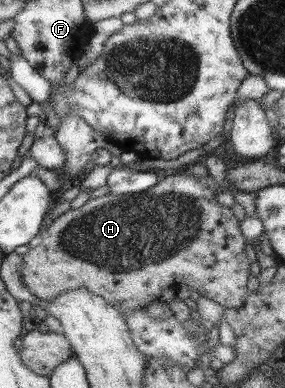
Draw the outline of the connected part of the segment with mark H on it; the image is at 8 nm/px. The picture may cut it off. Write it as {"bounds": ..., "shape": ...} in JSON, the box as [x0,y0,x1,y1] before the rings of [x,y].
{"bounds":[19,172,250,313],"shape":[[[182,172],[177,175],[169,175],[159,178],[159,182],[155,186],[134,194],[111,195],[104,194],[96,199],[88,199],[86,203],[79,209],[70,209],[66,213],[59,215],[54,219],[46,229],[47,236],[41,239],[41,242],[34,248],[29,248],[25,254],[21,256],[23,264],[19,271],[21,282],[25,288],[32,293],[36,299],[45,302],[53,300],[55,296],[63,294],[65,290],[73,288],[85,288],[95,295],[99,295],[105,302],[113,306],[119,313],[131,310],[131,308],[145,308],[153,300],[160,299],[163,289],[175,291],[179,284],[185,284],[189,291],[195,290],[199,296],[206,297],[219,303],[228,311],[231,308],[241,307],[248,290],[246,287],[247,278],[249,277],[250,261],[245,255],[245,237],[239,231],[239,223],[233,217],[232,211],[227,207],[222,207],[217,203],[215,192],[207,186],[205,180],[199,180],[193,176],[184,175]]]}

